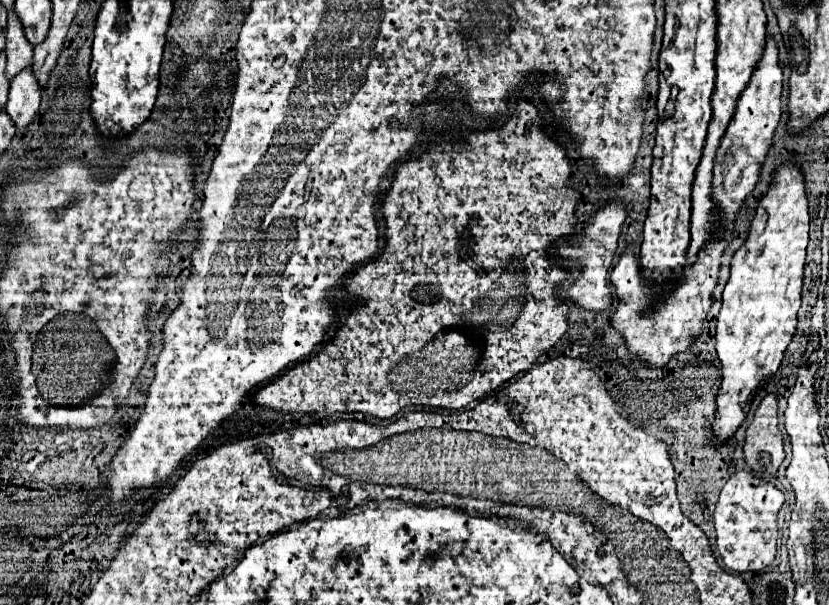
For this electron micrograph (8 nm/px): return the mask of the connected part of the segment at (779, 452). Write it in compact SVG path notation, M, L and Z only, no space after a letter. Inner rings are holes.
M768 394L756 414L752 424L746 428L744 438L744 460L754 472L776 474L784 460L782 432L778 428L778 400L776 394Z

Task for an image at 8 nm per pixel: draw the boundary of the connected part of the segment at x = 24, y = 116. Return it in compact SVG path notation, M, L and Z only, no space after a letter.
M32 66L24 68L22 72L18 72L18 76L12 78L6 112L14 120L16 128L24 128L34 120L40 108L40 92L42 88L36 82Z

